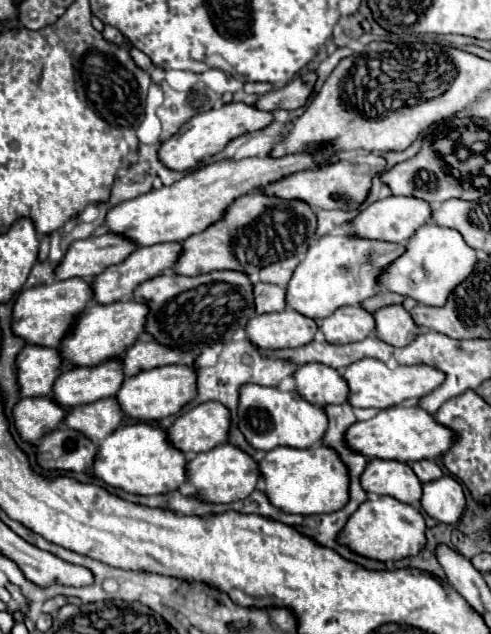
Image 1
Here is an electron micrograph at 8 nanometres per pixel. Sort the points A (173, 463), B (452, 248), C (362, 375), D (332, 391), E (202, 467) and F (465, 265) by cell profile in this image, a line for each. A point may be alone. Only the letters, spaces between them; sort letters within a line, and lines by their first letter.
A
B F
C
D
E

